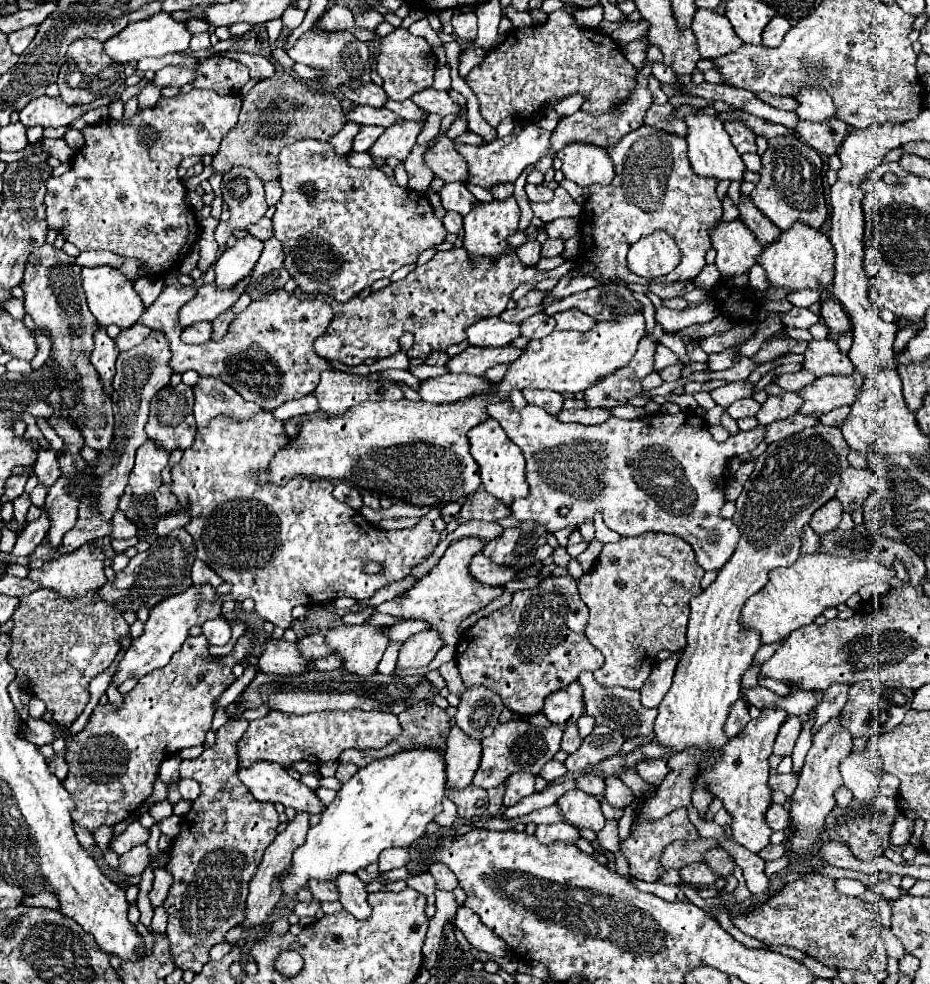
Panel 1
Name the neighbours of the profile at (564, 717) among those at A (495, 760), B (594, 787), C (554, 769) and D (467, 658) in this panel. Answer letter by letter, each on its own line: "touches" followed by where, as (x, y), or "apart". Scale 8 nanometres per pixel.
A: touches (558, 723)
B: apart
C: apart
D: touches (555, 691)

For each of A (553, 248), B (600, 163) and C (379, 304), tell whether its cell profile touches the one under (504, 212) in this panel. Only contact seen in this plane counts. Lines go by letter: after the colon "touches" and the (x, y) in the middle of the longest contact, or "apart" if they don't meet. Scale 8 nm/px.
A: apart
B: apart
C: touches (481, 255)

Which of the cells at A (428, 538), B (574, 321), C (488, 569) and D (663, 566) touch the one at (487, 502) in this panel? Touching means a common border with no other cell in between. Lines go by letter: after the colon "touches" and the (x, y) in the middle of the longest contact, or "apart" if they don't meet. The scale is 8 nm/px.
A: apart
B: apart
C: apart
D: apart

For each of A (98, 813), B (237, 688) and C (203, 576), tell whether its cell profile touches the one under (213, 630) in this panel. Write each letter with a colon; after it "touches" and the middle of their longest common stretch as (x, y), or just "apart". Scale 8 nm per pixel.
A: touches (206, 638)
B: apart
C: apart

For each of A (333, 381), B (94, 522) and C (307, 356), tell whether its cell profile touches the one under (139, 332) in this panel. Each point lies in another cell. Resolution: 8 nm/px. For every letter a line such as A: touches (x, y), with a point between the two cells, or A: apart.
A: apart
B: touches (137, 344)
C: touches (145, 325)

